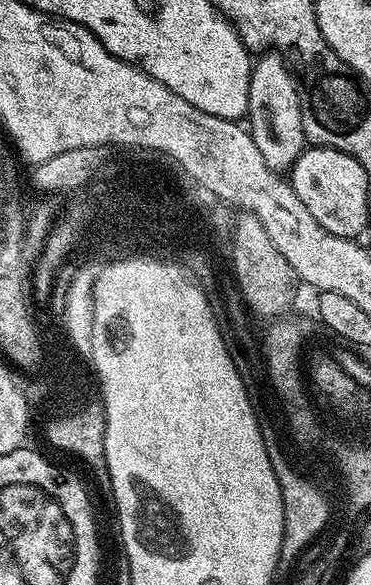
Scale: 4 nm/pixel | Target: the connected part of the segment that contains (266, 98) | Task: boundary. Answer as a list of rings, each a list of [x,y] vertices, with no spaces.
[[[267,54],[260,62],[258,59],[252,65],[245,118],[249,123],[253,144],[257,144],[265,164],[269,164],[269,168],[276,172],[287,172],[303,154],[309,139],[303,131],[303,104],[299,83],[284,55],[279,54]]]

